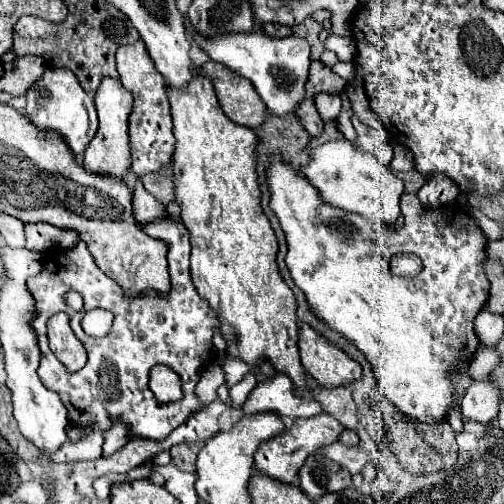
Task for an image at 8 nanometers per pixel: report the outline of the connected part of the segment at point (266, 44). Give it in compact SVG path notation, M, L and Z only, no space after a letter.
M264 30L256 32L234 32L234 34L218 34L212 38L200 36L192 32L194 42L214 60L230 68L232 72L248 78L270 112L278 116L294 114L294 108L304 98L304 84L308 80L310 68L310 46L304 38L288 36L288 38L272 38Z

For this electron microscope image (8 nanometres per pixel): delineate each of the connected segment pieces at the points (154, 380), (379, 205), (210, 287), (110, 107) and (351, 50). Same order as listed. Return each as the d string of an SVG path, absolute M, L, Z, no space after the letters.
M154 366L150 376L150 390L158 402L175 402L183 398L180 377L166 366Z
M357 116L352 118L352 122L357 134L356 142L338 138L316 146L310 152L310 162L300 166L300 174L318 190L326 204L362 214L370 220L382 220L392 226L400 216L400 194L404 192L404 184L390 172L388 166L378 162L373 140L376 131L363 124Z
M194 66L192 68L192 80L188 82L186 88L170 88L166 86L168 90L168 98L170 98L170 106L172 106L172 118L174 118L174 136L176 136L176 152L174 152L174 176L172 176L172 182L174 182L174 196L176 196L176 204L180 206L180 218L186 226L186 230L190 232L190 244L192 244L192 256L190 256L190 268L192 268L192 280L194 280L194 286L198 288L198 292L210 302L210 306L218 312L218 318L222 322L220 326L220 334L226 336L228 340L228 354L230 356L236 356L236 358L242 358L244 362L248 362L250 366L256 366L258 362L262 362L262 358L268 358L274 366L274 370L280 370L284 374L288 374L296 386L296 390L306 396L308 392L308 380L306 380L306 374L302 370L302 364L300 364L300 356L298 356L298 322L296 322L296 298L294 298L294 292L286 286L286 282L282 280L280 272L278 272L278 264L276 264L276 252L278 252L278 244L276 244L276 234L270 226L270 220L266 218L266 214L262 212L262 206L260 206L260 186L258 186L258 174L256 174L256 146L260 142L260 138L254 134L252 128L246 128L246 126L240 126L236 122L232 122L224 110L220 108L218 104L218 98L216 98L216 92L214 92L214 86L210 82L210 78L202 76L198 72L198 68Z
M104 76L94 94L94 104L100 118L100 128L94 140L88 144L84 154L84 166L88 170L98 170L102 174L114 174L118 178L130 168L130 138L128 138L128 114L132 106L132 94L120 84L120 80Z
M330 34L326 38L324 48L336 52L338 60L354 60L354 54L356 54L354 40L352 38L346 38L346 36L336 36L336 34Z

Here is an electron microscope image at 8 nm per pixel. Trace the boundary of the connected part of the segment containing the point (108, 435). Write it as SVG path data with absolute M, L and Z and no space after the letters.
M111 420L111 427L108 430L104 430L104 445L102 447L102 456L106 456L106 454L112 454L114 450L118 450L118 448L122 448L126 442L128 442L128 438L130 438L130 432L128 432L128 428L122 424L122 420Z

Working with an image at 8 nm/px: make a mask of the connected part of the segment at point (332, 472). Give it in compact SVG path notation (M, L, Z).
M316 450L310 454L304 462L304 466L298 472L300 488L312 498L320 498L328 492L338 492L348 486L352 486L352 476L346 468L332 462L322 454L322 450Z

